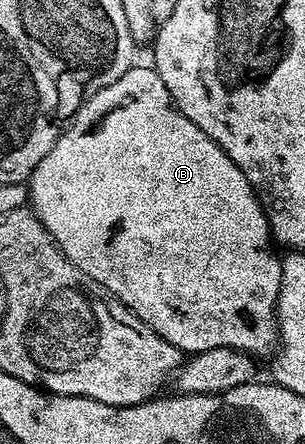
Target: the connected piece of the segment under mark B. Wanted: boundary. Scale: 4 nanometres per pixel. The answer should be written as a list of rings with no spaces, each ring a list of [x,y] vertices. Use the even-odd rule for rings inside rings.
[[[130,67],[126,74],[122,74],[122,78],[118,78],[118,82],[110,82],[110,86],[89,96],[71,123],[61,131],[50,154],[46,154],[42,162],[38,162],[26,183],[32,215],[42,222],[42,226],[46,226],[53,242],[60,247],[62,254],[66,254],[66,258],[70,258],[70,262],[74,262],[77,272],[87,276],[109,297],[126,305],[139,320],[150,326],[150,330],[166,338],[170,346],[185,354],[233,348],[246,352],[253,358],[268,356],[271,352],[273,355],[277,351],[276,303],[282,286],[281,257],[272,253],[272,231],[260,200],[254,194],[250,182],[246,182],[246,174],[242,174],[242,170],[234,166],[234,162],[230,162],[228,155],[213,140],[206,138],[206,134],[202,134],[202,130],[198,130],[198,126],[190,122],[190,118],[186,118],[186,114],[176,109],[176,104],[170,98],[155,67]]]

